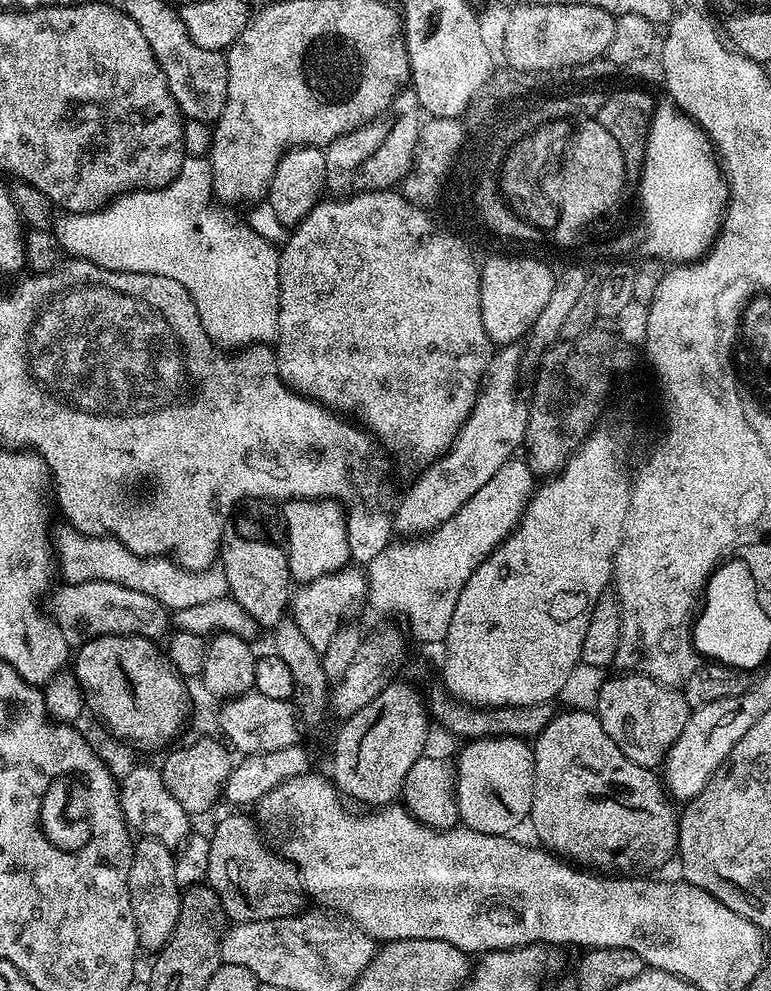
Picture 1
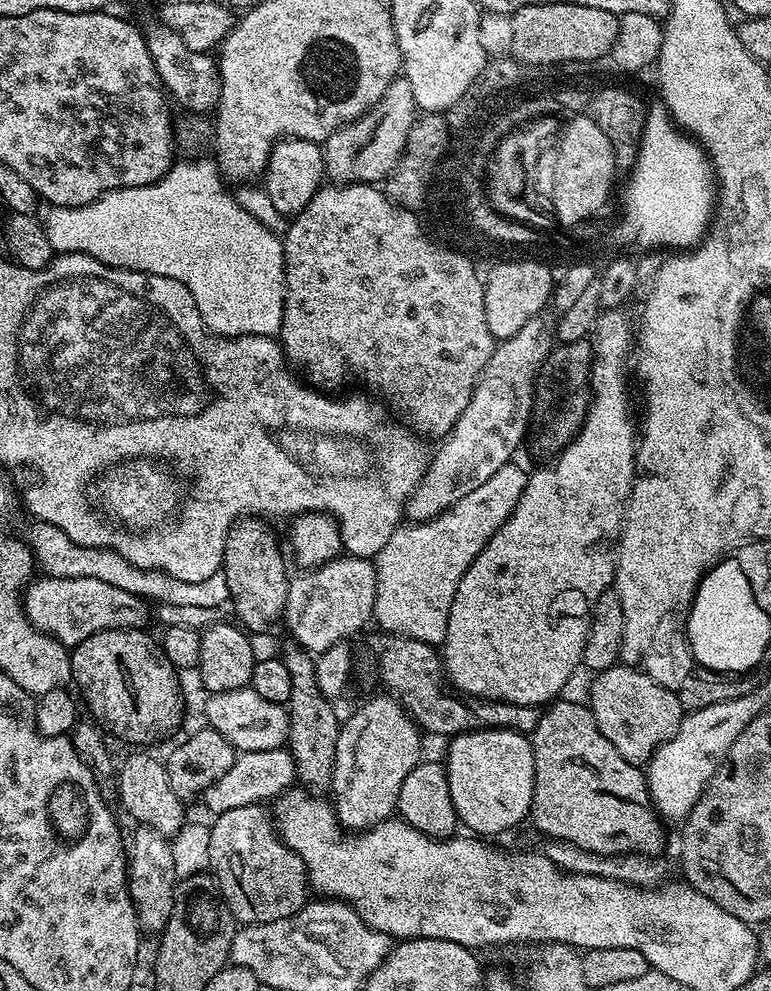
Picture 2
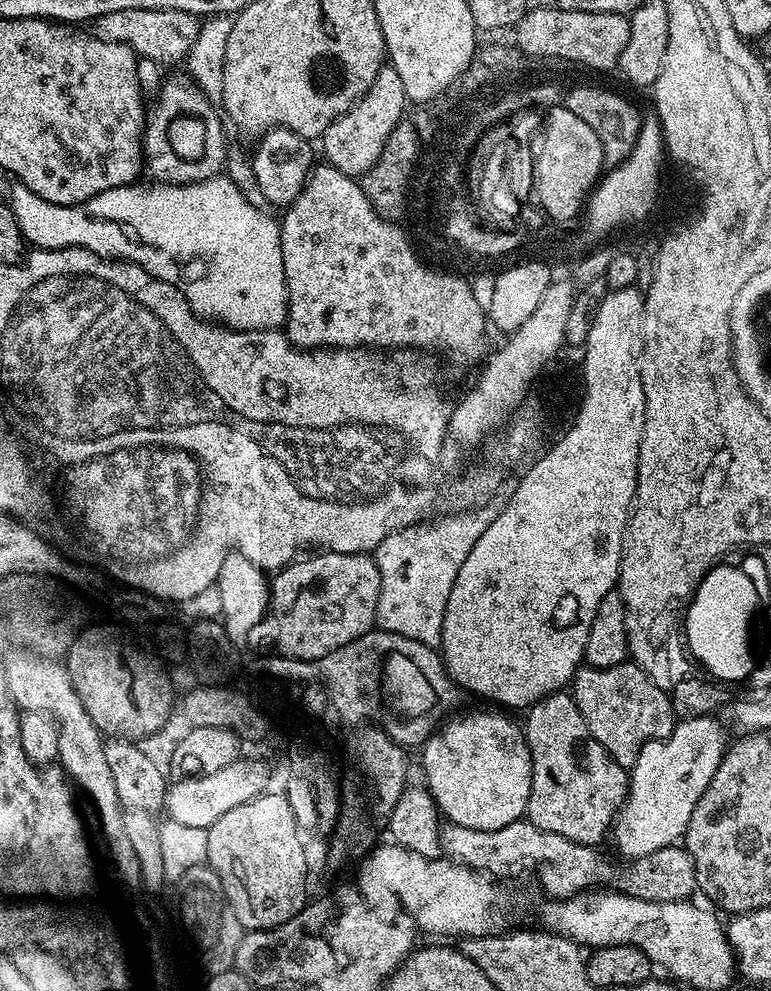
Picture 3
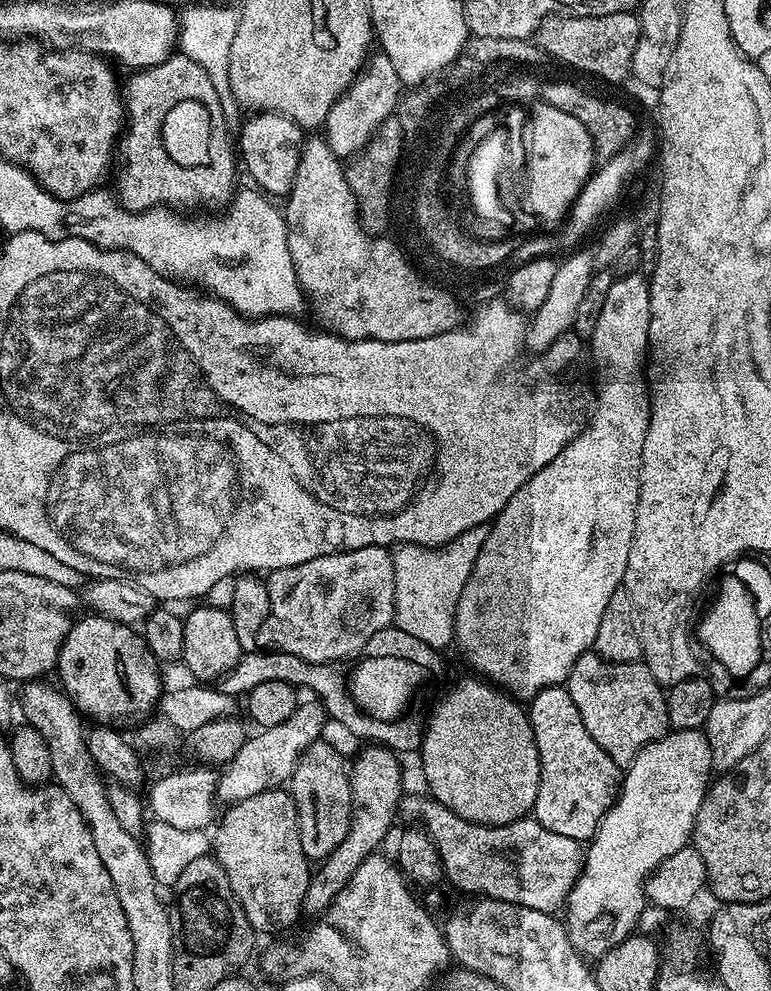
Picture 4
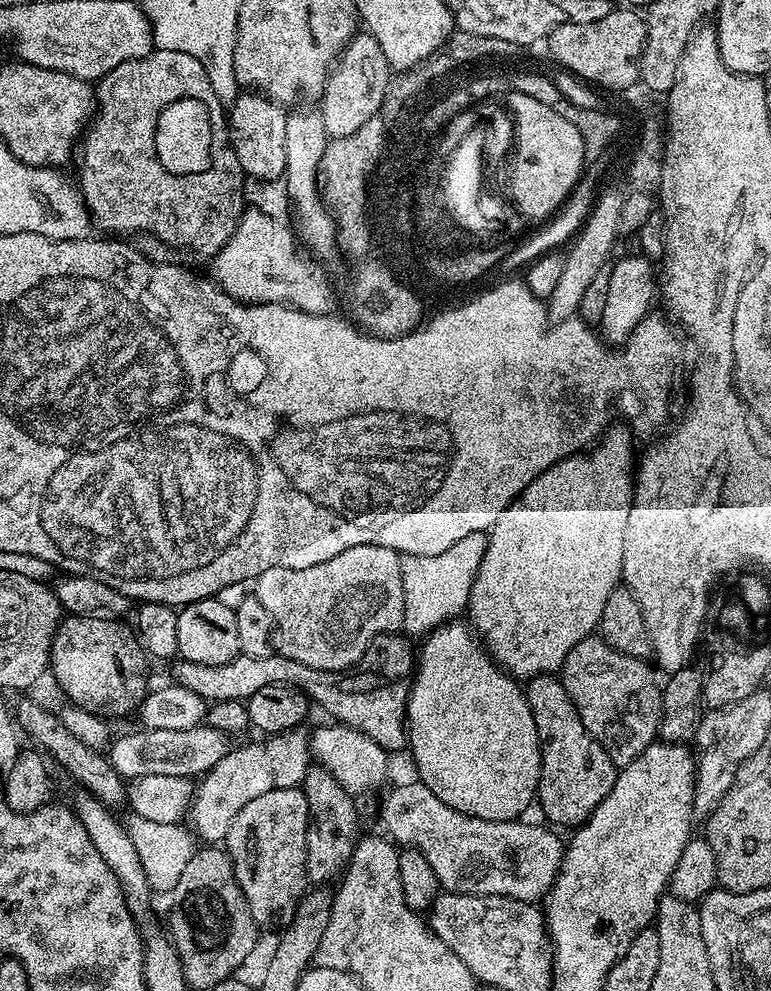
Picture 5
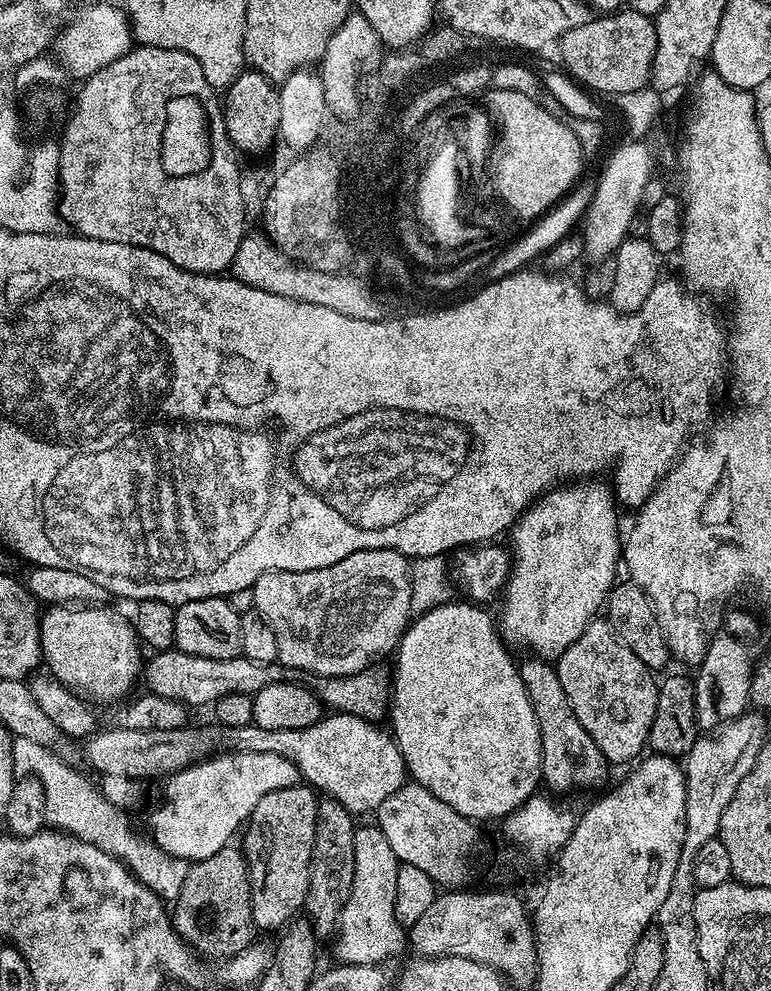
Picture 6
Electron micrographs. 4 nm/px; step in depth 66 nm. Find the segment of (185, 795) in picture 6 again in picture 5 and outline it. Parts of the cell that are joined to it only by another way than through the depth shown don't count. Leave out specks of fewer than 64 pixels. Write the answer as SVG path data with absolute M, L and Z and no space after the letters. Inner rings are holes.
M303 727L269 735L261 744L233 747L211 770L199 777L191 800L190 819L195 835L204 842L225 839L242 806L270 790L299 788L310 767L310 736Z

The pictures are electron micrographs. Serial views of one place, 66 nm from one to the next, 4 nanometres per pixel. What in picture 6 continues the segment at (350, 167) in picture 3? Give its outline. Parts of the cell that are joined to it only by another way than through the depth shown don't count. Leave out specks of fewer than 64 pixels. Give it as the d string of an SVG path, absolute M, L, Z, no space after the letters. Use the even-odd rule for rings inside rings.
M349 14L342 26L338 26L338 30L334 30L334 34L329 38L324 59L318 64L322 90L326 94L326 106L333 117L355 117L361 111L360 79L371 72L373 75L379 69L381 59L382 45L378 34L374 34L374 26L370 26L370 22L366 22L364 16Z

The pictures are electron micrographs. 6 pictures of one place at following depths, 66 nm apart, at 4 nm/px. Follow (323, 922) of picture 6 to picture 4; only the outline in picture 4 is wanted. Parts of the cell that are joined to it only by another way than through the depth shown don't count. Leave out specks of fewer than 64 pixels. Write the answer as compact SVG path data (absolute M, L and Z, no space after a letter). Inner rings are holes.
M317 742L298 758L292 771L292 779L286 788L296 804L296 821L300 831L302 850L309 862L323 862L346 838L352 821L352 782L349 769L340 761L332 744Z

